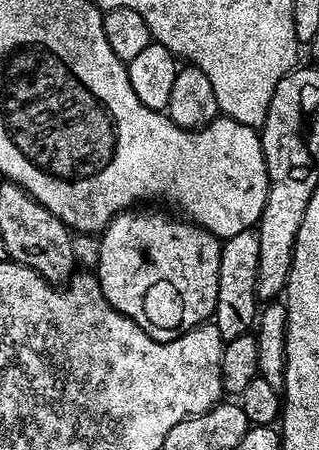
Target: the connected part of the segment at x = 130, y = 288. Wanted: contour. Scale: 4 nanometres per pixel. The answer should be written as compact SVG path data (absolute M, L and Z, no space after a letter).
M141 209L123 210L100 233L100 255L96 266L96 276L102 288L102 298L110 304L120 315L132 319L152 339L156 341L172 341L186 332L198 328L199 325L209 322L214 316L216 299L218 298L218 280L220 279L220 259L224 248L223 242L215 234L209 233L201 225L195 225L186 219L173 219L160 211L140 211Z

